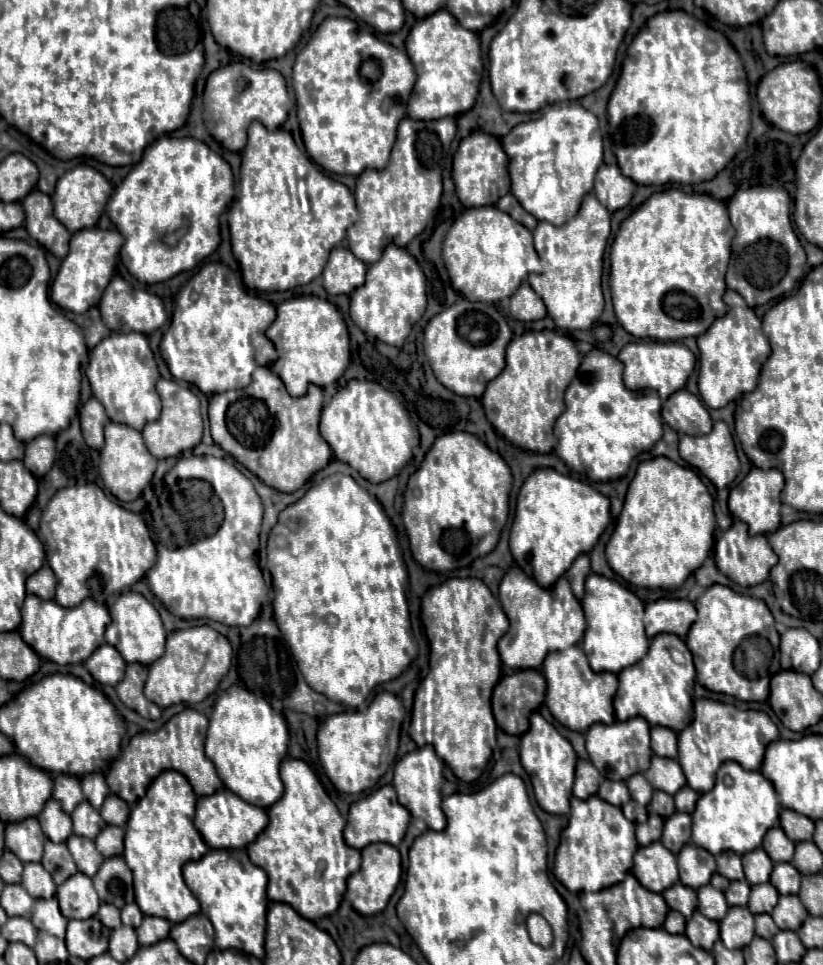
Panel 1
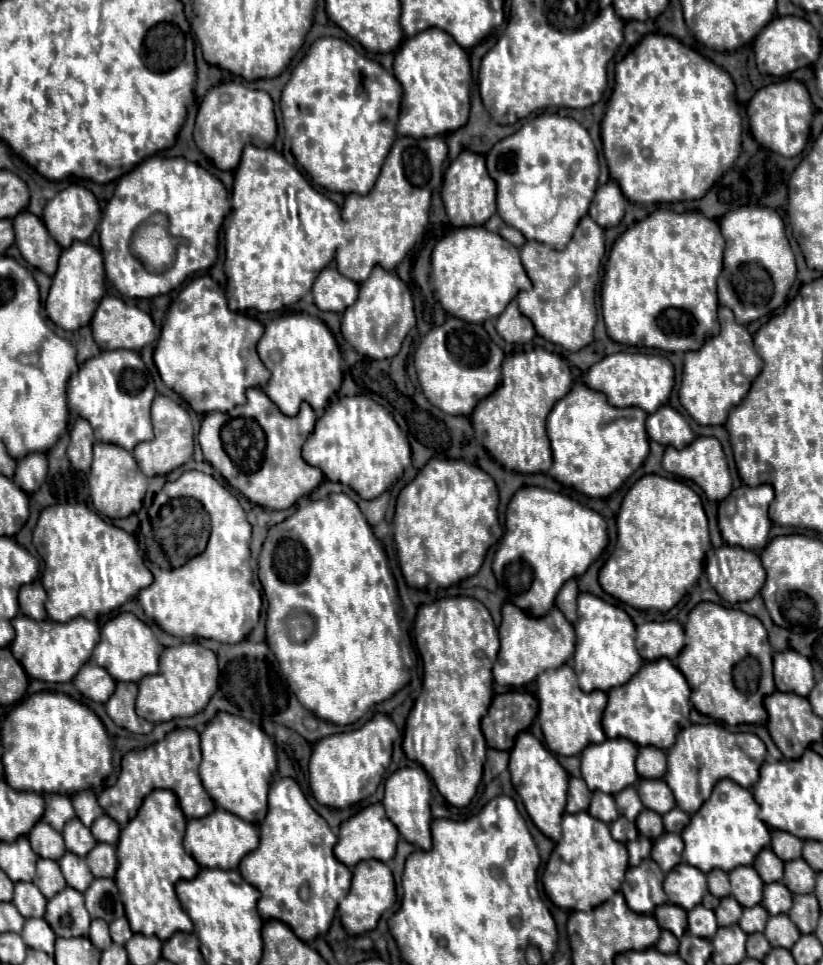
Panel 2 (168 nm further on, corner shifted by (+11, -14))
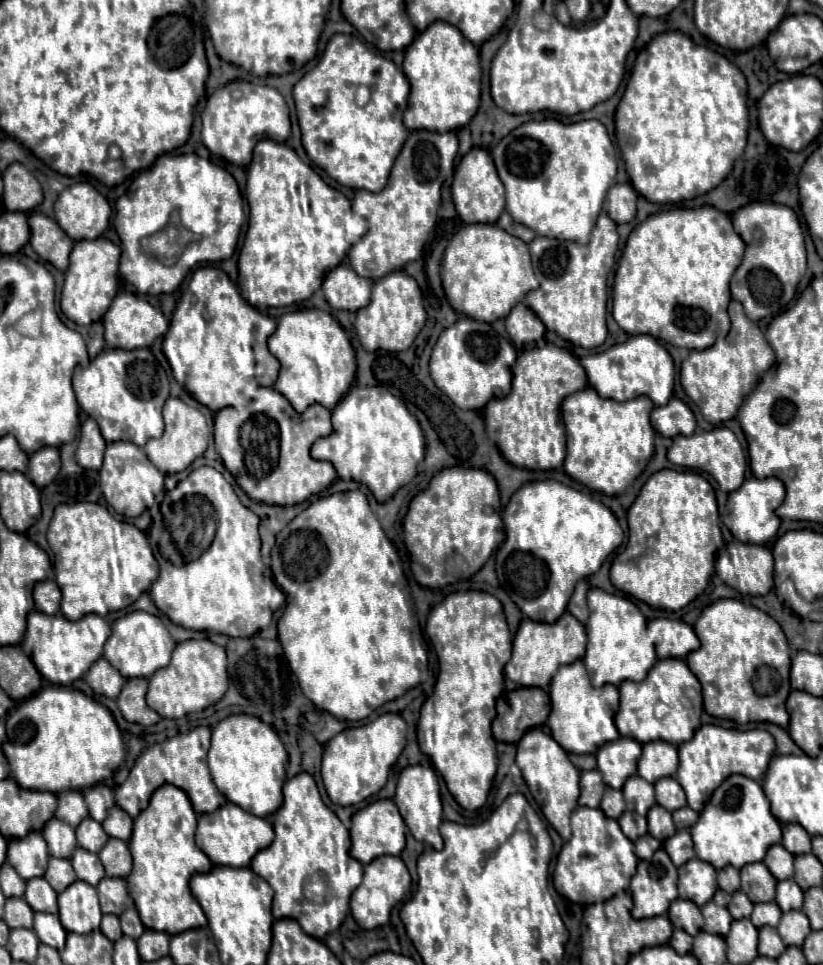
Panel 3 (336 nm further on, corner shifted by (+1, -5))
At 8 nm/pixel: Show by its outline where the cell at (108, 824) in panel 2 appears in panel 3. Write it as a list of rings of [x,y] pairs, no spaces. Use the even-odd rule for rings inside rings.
[[[112,807],[108,811],[108,817],[102,823],[102,827],[104,831],[108,831],[110,837],[116,837],[116,839],[128,841],[132,837],[132,817],[120,807]]]

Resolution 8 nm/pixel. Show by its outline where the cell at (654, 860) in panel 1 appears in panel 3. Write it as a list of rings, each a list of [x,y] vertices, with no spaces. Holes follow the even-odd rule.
[[[658,849],[650,861],[640,861],[638,871],[630,883],[630,895],[634,901],[632,917],[648,919],[666,915],[672,901],[678,899],[678,869],[668,859],[664,849]]]

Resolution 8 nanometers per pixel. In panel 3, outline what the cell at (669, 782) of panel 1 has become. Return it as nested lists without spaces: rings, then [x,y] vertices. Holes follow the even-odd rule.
[[[664,777],[664,779],[656,781],[654,789],[656,789],[656,801],[664,809],[676,811],[680,807],[686,807],[686,795],[674,777]]]

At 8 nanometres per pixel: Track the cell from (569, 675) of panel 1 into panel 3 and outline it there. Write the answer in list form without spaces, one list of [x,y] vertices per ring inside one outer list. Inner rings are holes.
[[[582,661],[570,663],[560,667],[560,671],[554,675],[550,683],[550,699],[552,699],[552,711],[548,717],[548,727],[552,737],[560,743],[560,747],[566,753],[586,755],[596,753],[598,747],[602,747],[608,741],[616,741],[620,737],[614,715],[620,707],[620,695],[618,687],[604,685],[604,687],[592,687],[586,667]]]

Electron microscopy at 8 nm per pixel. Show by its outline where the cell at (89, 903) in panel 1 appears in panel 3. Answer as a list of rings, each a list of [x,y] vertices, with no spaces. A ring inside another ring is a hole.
[[[84,881],[72,883],[58,895],[60,923],[66,931],[88,933],[100,929],[100,905],[96,889]]]

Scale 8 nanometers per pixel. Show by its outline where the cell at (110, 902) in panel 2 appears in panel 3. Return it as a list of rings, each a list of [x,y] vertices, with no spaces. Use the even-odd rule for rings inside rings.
[[[104,877],[96,889],[100,895],[102,913],[122,915],[132,905],[126,889],[126,881],[120,877]]]

